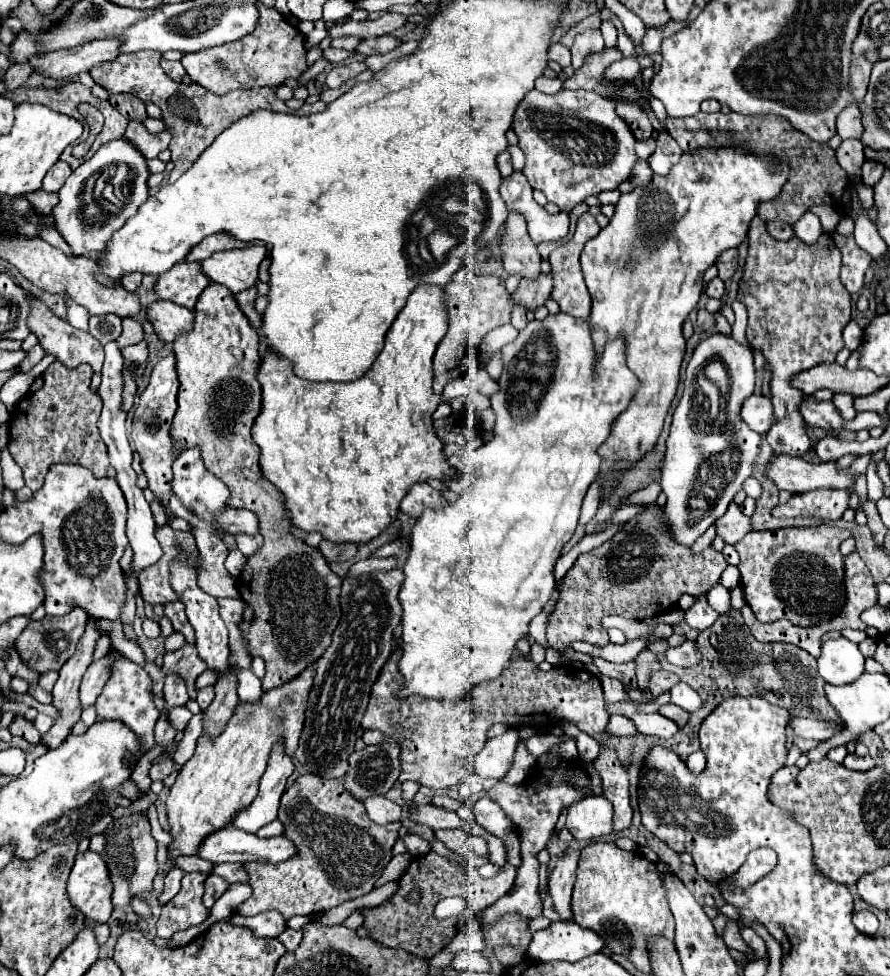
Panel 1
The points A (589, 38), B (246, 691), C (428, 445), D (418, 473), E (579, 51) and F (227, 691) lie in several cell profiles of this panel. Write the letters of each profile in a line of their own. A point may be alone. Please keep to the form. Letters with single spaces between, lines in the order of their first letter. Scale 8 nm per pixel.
A E
B
C D
F

